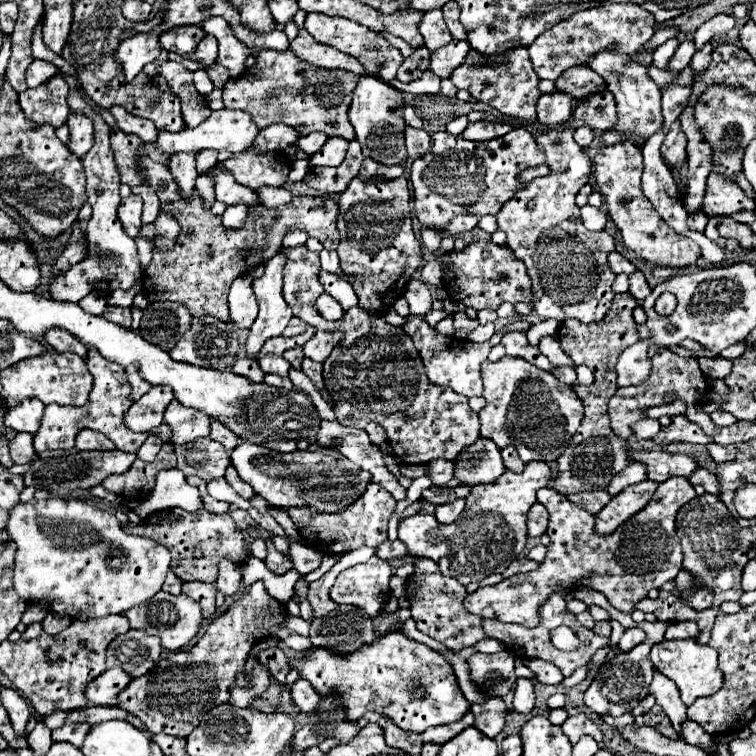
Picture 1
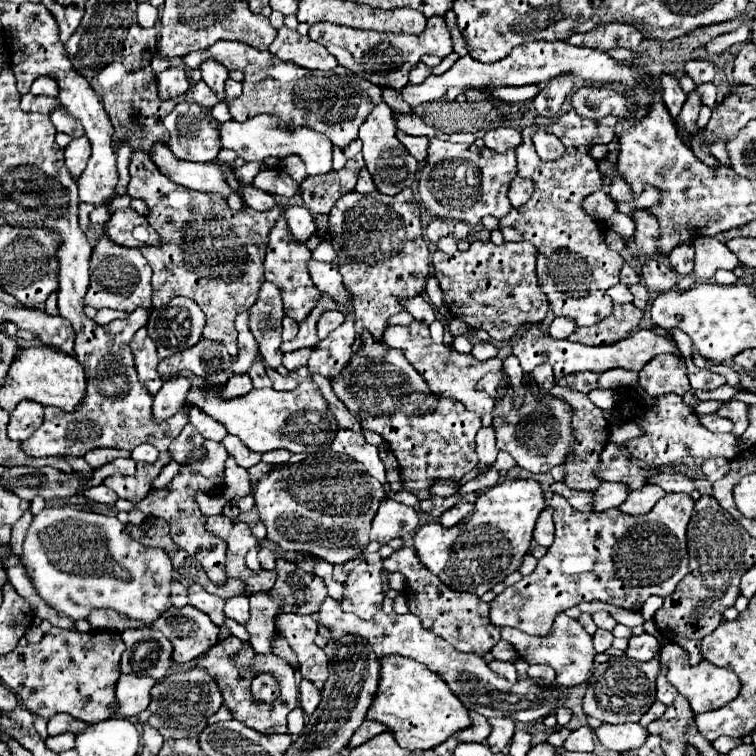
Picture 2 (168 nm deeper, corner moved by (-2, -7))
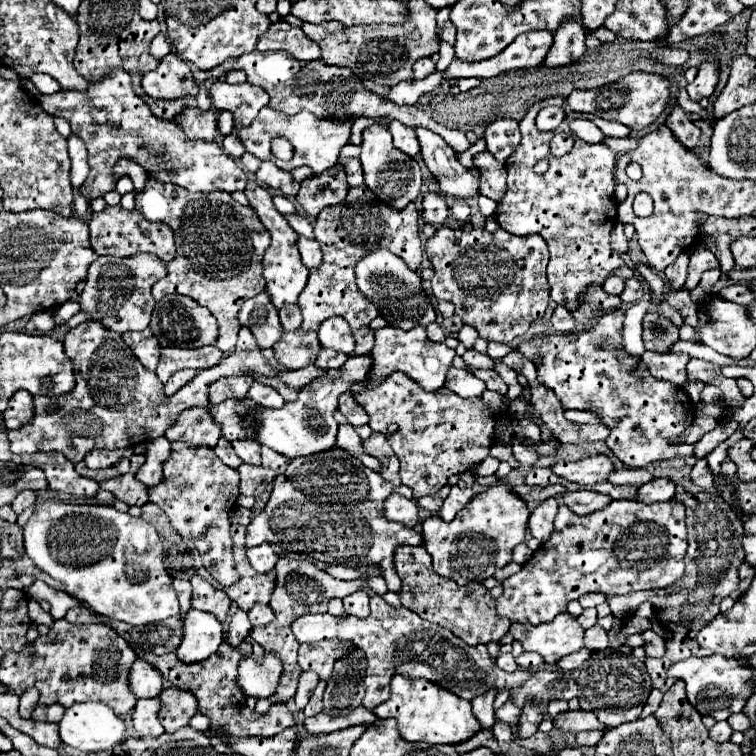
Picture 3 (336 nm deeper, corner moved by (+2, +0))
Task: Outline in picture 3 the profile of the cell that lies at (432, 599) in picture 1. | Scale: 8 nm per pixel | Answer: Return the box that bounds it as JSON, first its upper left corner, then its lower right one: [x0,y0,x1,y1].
[393,545,511,645]

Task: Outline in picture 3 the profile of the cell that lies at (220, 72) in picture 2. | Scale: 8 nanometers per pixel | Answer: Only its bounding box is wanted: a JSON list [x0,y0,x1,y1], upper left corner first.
[209,83,269,127]

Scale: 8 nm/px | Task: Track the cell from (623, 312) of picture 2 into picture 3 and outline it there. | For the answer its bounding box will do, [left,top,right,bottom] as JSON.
[573,285,621,325]

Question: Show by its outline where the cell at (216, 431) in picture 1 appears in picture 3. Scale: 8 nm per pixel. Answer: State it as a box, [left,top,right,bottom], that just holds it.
[233,441,261,465]

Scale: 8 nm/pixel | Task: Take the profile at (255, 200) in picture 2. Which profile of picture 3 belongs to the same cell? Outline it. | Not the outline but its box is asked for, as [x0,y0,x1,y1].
[39,69,247,201]

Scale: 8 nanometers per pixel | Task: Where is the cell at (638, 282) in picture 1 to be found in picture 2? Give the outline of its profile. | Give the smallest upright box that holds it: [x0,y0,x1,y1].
[629,284,647,310]

